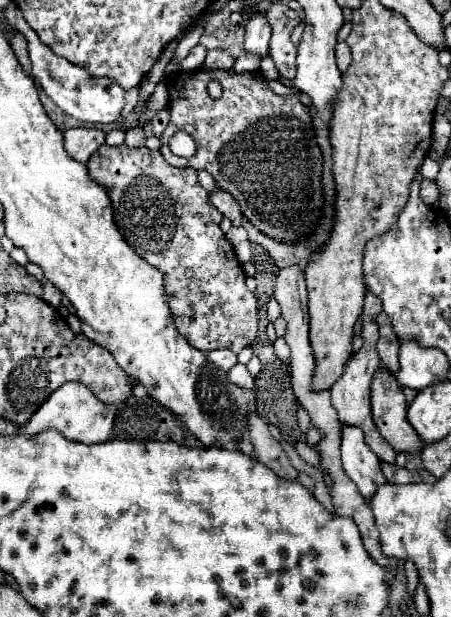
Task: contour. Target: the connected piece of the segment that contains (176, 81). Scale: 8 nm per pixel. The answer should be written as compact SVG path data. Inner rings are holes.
M178 70L166 78L166 84L170 92L170 122L164 134L160 136L160 152L172 166L208 170L214 176L216 184L238 200L242 214L260 232L276 240L294 242L300 236L310 234L316 228L322 210L326 214L324 232L328 234L328 222L334 216L334 178L330 142L326 136L320 134L320 130L314 128L312 112L296 96L278 96L264 82L260 82L260 78L254 78L252 74L230 74L226 70ZM212 80L218 80L222 84L220 98L212 98L206 90ZM178 130L184 130L194 138L196 154L192 158L178 158L170 152L168 142Z

